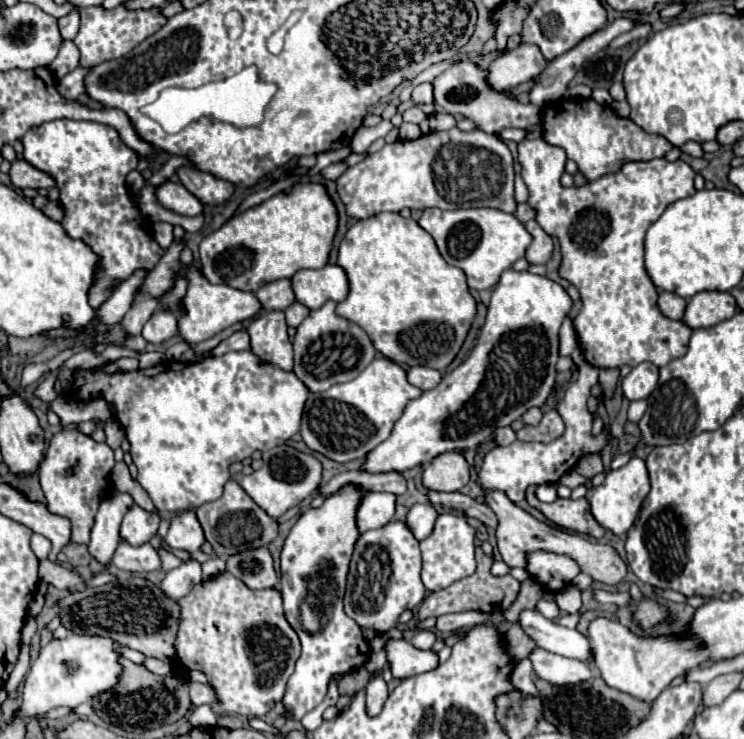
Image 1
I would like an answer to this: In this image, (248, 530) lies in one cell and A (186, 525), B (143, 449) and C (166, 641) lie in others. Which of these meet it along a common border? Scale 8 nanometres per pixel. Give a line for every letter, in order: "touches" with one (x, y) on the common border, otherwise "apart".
A: touches (200, 525)
B: touches (216, 498)
C: apart

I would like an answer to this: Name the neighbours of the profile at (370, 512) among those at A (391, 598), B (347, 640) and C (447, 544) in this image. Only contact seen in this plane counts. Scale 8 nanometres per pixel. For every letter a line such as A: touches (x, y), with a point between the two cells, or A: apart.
A: touches (377, 527)
B: touches (355, 514)
C: apart

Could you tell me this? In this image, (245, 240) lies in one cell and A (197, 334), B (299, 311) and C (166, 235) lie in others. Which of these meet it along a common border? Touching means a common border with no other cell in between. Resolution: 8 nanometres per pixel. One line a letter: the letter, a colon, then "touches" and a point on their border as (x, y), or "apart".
A: touches (226, 284)
B: apart
C: apart

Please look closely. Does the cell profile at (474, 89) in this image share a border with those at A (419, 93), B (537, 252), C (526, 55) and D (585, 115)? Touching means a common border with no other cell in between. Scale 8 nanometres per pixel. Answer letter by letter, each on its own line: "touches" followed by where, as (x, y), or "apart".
A: touches (433, 92)
B: apart
C: touches (490, 84)
D: touches (541, 116)

